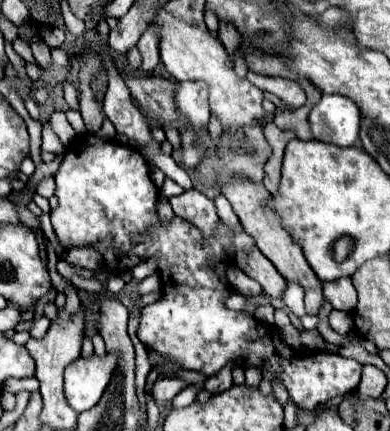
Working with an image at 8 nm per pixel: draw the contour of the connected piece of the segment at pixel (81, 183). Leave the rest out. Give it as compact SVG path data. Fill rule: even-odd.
M79 134L67 146L67 152L55 176L55 182L57 182L55 194L59 198L59 206L51 212L51 224L61 248L69 250L69 248L89 246L103 256L109 268L113 268L111 264L119 262L123 264L123 268L131 270L139 266L143 260L149 260L149 258L157 260L157 274L161 278L161 298L153 304L147 304L141 310L139 326L137 326L137 338L151 352L163 354L167 360L175 362L177 366L185 370L201 372L205 376L217 374L227 364L261 368L263 380L267 382L273 382L275 378L281 380L285 390L289 392L289 398L303 410L313 410L315 406L335 396L343 396L345 392L353 390L359 384L363 364L359 364L357 360L343 358L331 352L317 352L317 360L299 358L283 342L279 328L259 322L257 318L245 312L229 310L225 306L225 300L231 294L231 288L225 276L229 268L229 260L233 260L237 252L247 252L247 248L255 248L255 240L251 240L251 236L247 236L245 230L231 232L223 222L219 222L219 232L215 232L215 236L209 236L209 238L203 238L203 234L193 224L179 220L179 216L175 216L171 222L161 222L157 216L157 186L149 182L149 164L141 156L141 152L129 146L115 144L113 140L101 140L97 136Z

